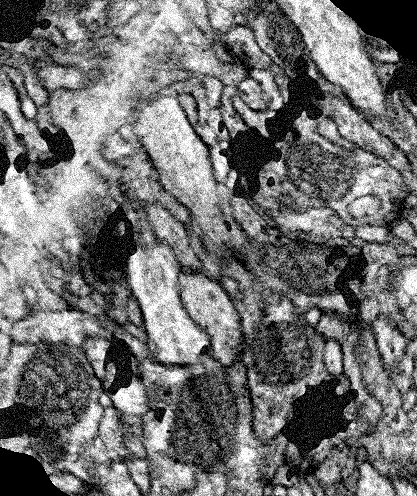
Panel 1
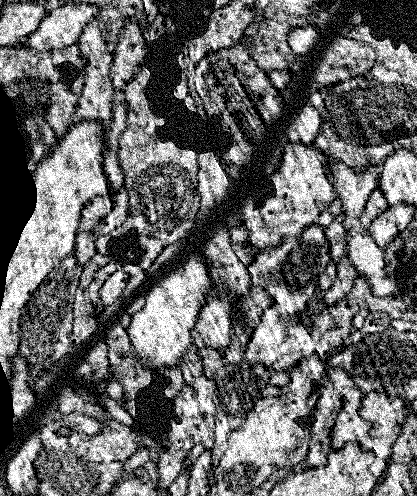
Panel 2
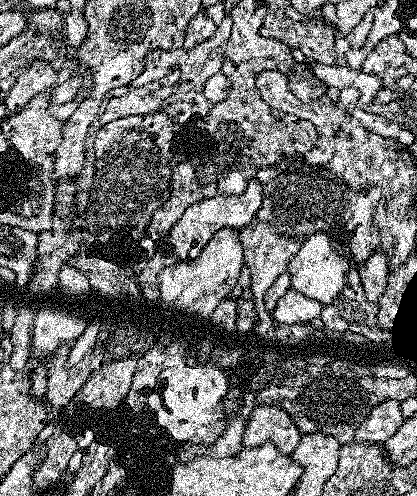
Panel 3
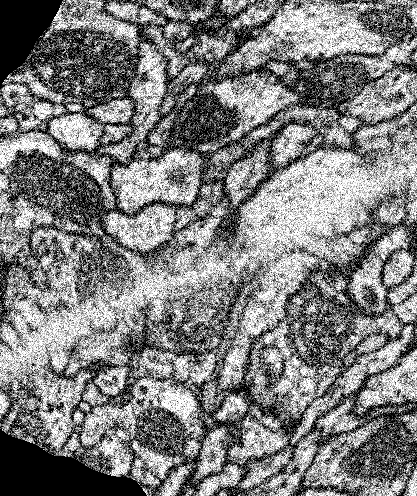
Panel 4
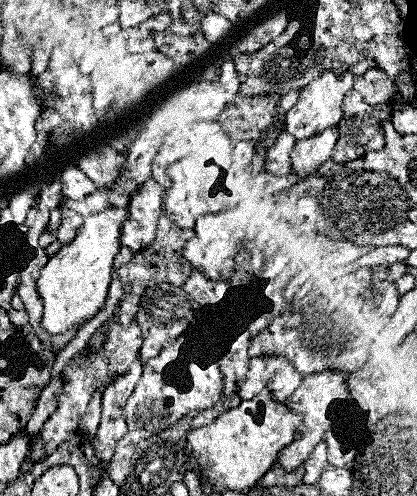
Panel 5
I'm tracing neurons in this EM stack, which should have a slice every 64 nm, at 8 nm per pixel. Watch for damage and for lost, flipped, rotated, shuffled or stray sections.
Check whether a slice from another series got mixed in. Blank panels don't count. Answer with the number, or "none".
none

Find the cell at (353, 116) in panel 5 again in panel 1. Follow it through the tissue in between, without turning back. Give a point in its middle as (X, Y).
(118, 439)

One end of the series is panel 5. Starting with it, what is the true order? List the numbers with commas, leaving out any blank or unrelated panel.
5, 3, 2, 4, 1

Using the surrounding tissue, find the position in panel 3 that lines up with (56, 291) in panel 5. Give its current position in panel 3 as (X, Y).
(44, 328)

